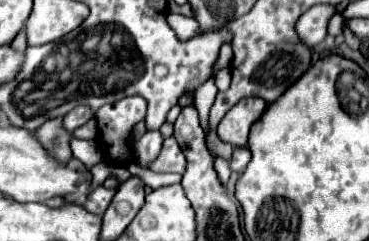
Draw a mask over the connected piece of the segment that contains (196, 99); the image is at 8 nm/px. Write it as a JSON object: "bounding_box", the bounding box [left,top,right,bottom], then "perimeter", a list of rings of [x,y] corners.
{"bounding_box":[193,77,217,129],"perimeter":[[[213,77],[193,91],[193,105],[199,111],[201,125],[205,129],[207,129],[207,117],[209,117],[209,109],[213,105],[213,101],[215,101],[215,95],[217,95],[217,87],[215,87],[215,79]]]}

